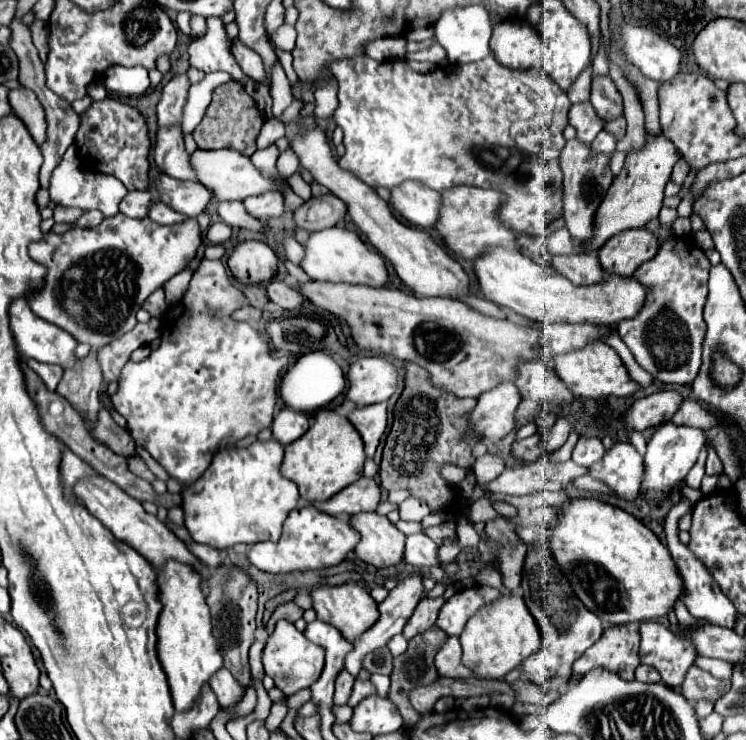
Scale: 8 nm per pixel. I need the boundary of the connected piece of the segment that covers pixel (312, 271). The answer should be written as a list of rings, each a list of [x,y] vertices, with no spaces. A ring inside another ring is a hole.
[[[338,226],[310,234],[302,268],[312,280],[324,280],[324,282],[330,280],[346,284],[368,284],[374,288],[382,288],[388,282],[388,270],[384,258],[366,242],[362,242],[356,232]]]

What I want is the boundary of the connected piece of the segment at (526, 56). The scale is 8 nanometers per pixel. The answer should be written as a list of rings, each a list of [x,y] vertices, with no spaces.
[[[504,20],[494,28],[490,48],[498,64],[526,70],[542,58],[546,42],[542,34],[538,34],[538,30],[534,30],[534,26],[528,22]]]

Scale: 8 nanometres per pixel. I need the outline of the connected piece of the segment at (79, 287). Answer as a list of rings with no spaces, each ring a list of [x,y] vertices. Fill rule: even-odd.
[[[118,212],[114,218],[106,218],[96,228],[72,228],[64,234],[48,232],[44,234],[42,242],[30,244],[28,254],[34,258],[34,262],[42,262],[42,266],[46,266],[46,282],[42,290],[38,290],[38,294],[34,294],[34,298],[30,298],[28,302],[32,312],[46,322],[60,326],[62,330],[78,338],[78,342],[90,346],[88,356],[80,358],[74,370],[64,370],[64,376],[56,388],[56,392],[64,396],[84,416],[84,420],[94,422],[100,410],[98,390],[102,386],[102,370],[98,366],[98,350],[102,350],[102,346],[108,346],[114,338],[120,338],[136,326],[136,312],[140,310],[142,302],[154,290],[162,288],[164,282],[168,282],[174,274],[188,266],[188,262],[196,256],[200,242],[200,228],[198,222],[192,218],[182,224],[162,226],[150,224],[150,218],[126,218]]]

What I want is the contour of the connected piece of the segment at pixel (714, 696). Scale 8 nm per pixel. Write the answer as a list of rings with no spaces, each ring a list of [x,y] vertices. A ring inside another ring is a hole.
[[[692,666],[686,674],[686,680],[682,684],[682,694],[686,700],[718,700],[720,696],[724,696],[730,690],[730,682],[724,680],[716,680],[712,674],[704,672],[698,666]]]

